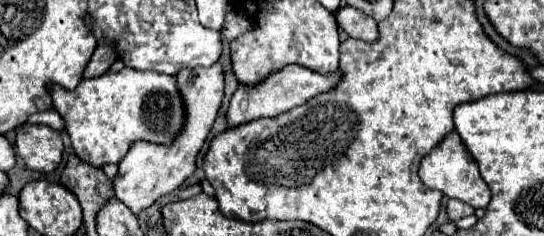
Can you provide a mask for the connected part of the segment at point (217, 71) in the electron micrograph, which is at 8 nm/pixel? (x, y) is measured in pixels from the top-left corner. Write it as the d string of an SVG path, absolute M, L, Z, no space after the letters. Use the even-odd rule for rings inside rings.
M215 63L209 69L181 69L177 73L177 87L185 99L185 127L181 135L173 141L173 145L155 145L149 141L133 143L129 153L121 159L119 171L113 179L115 199L125 203L133 215L139 215L159 197L175 191L185 179L193 175L197 153L213 127L223 99L223 67Z

